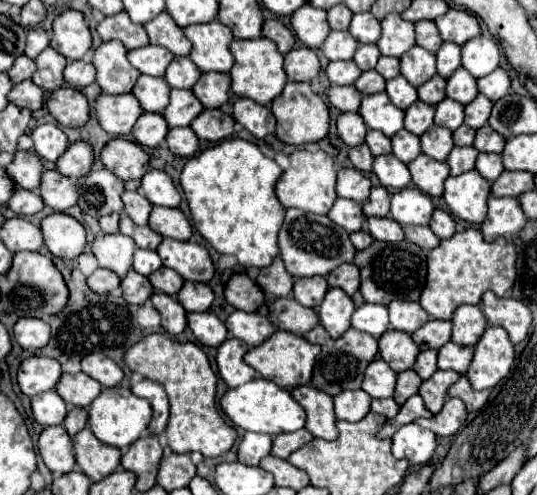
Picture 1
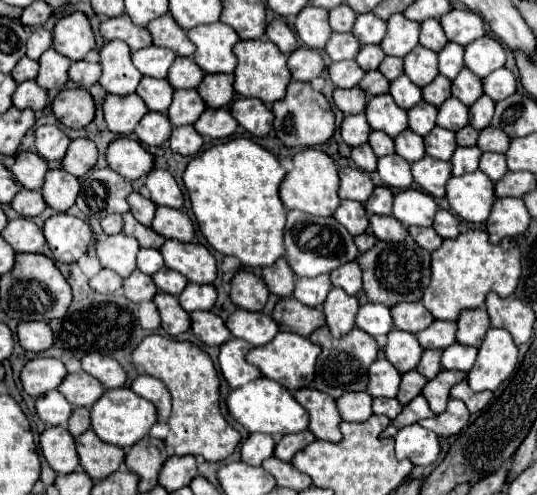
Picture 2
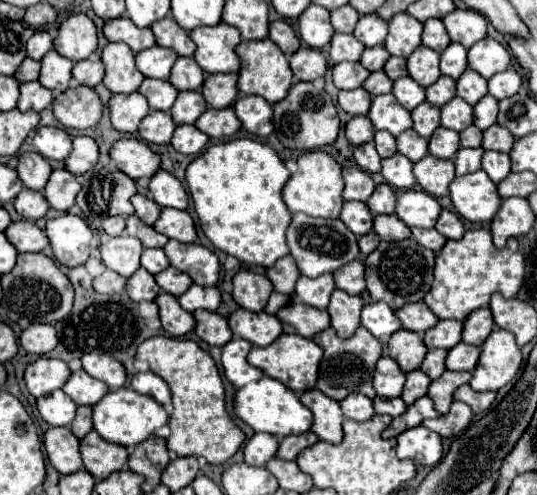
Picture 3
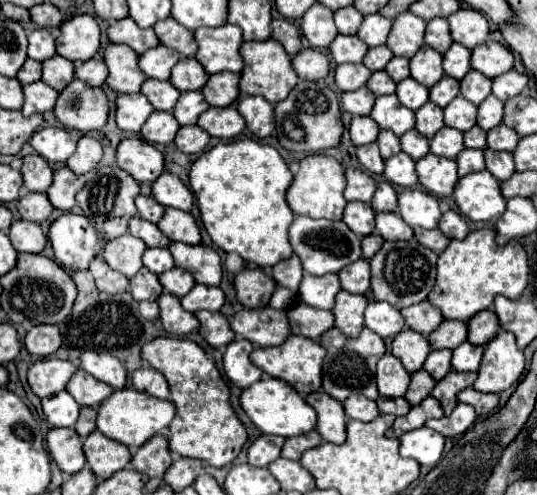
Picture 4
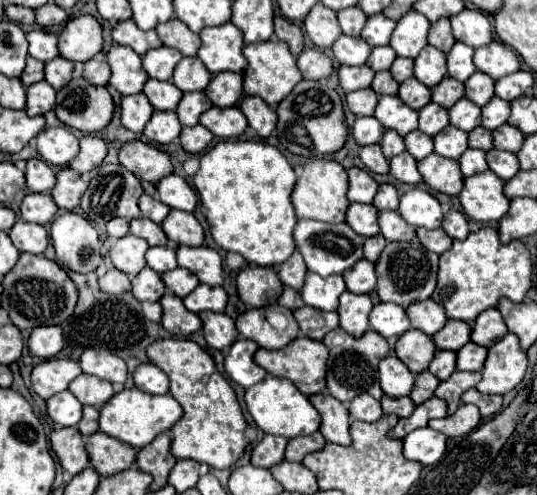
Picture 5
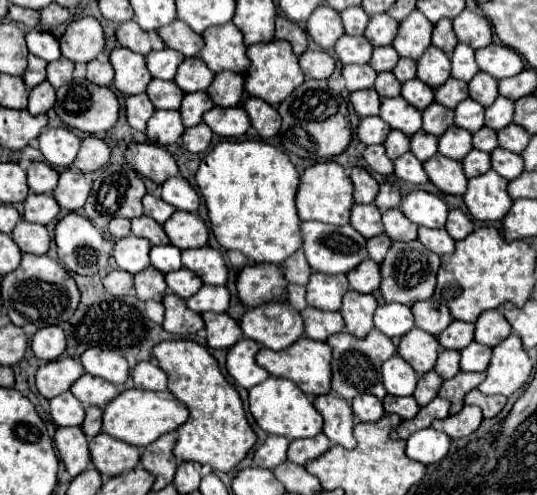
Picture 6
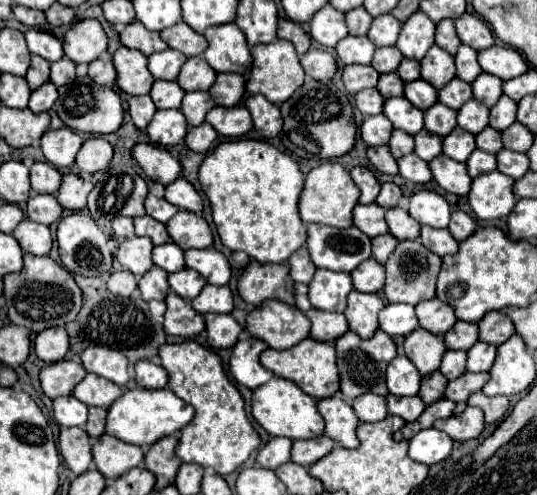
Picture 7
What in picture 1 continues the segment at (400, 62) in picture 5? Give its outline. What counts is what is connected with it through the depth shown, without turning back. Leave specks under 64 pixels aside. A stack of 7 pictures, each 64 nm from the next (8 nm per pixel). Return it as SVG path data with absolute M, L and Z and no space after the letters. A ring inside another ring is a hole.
M380 56L378 64L376 64L376 72L382 74L386 80L390 80L400 74L400 60L394 56Z

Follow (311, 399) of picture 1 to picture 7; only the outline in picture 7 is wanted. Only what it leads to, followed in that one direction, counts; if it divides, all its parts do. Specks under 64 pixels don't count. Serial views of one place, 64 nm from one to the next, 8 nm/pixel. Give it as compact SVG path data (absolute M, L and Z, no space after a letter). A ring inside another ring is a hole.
M330 396L324 400L318 400L318 410L326 420L324 434L328 434L328 438L332 438L336 444L344 448L358 448L360 444L356 438L358 418L350 404L346 404L340 396Z

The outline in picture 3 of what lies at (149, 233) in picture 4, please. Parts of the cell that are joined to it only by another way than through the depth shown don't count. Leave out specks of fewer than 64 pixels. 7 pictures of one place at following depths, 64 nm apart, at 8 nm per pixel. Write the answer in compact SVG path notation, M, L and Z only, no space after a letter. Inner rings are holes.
M134 214L126 218L126 234L138 238L144 248L164 248L168 238L164 234L158 234L152 226L140 222Z

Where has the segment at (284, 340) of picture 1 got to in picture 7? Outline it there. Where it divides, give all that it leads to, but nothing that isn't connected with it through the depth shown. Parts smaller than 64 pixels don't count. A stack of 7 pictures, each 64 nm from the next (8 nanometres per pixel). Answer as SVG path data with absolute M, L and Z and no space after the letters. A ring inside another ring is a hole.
M304 338L302 342L298 342L296 346L288 348L288 350L264 350L260 354L260 364L274 372L280 378L288 378L294 384L298 384L306 394L310 394L312 398L328 398L334 396L338 392L338 372L336 372L336 350L334 344L330 342L318 342L312 338Z

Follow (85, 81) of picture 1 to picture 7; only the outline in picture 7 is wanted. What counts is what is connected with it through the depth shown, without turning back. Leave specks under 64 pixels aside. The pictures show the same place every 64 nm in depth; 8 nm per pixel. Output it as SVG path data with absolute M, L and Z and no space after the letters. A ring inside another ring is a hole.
M94 60L88 64L88 76L100 84L100 86L114 86L114 80L116 80L116 68L110 60Z

